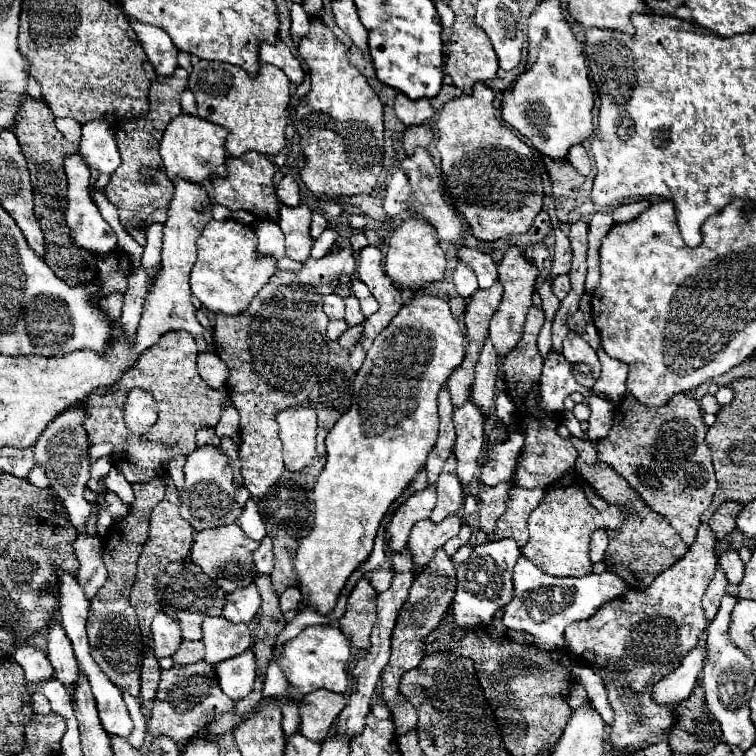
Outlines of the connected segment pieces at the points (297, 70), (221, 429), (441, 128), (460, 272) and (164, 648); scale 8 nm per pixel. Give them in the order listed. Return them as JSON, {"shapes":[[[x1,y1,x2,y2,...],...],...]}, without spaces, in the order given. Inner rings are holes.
{"shapes":[[[276,39,276,43,260,43,260,59,264,63,272,63,276,67,280,67,288,79,292,83,302,83,304,73,302,73,302,65,298,59,294,59,294,55,290,53,288,45,280,39]],[[230,399,226,402,221,412,221,418,217,423,215,429,216,435,220,438,222,436,232,437,233,434,239,431,240,415,233,406]],[[476,83,470,95,462,95,444,105,438,115,438,151,442,155,442,177,444,189,454,209,466,219,470,233,478,241,496,241,500,237,526,233,534,217,542,211,542,155,520,141,506,125,494,115,494,91,484,83]],[[458,263,456,271,454,271,454,285,456,285,456,291,464,299,468,299,478,289,478,283,474,279,474,273,466,265,462,265,462,263]],[[158,613,152,621,152,639,154,639,154,655,156,659,172,657,182,643,180,627,174,619,164,613]]]}

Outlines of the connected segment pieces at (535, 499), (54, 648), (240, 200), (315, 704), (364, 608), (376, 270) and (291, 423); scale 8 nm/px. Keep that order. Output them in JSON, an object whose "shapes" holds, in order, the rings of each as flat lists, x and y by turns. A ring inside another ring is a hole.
{"shapes":[[[512,487,510,489,510,501,506,507,506,513,498,519,494,535,490,539,516,539,516,543,522,547,528,541,528,529,526,521,534,507,544,499,542,489,524,489,524,487]],[[52,621,46,629,48,635,48,659,54,667,54,675,58,681,64,683,68,691,74,691,74,679,78,679,78,663,74,659,74,651,70,639,66,637,62,625]],[[248,151,242,157,228,157,226,159,226,177,212,177,212,187,214,187,214,199,216,203,238,211,250,211,260,219,278,219,278,207,280,201,276,197,274,185,274,163,266,159,262,153]],[[326,689,312,691,300,701,300,733,312,741,324,741,348,697]],[[366,577,358,581,348,597,348,607,340,619,340,629,358,649,370,649,370,631,376,621,376,591]],[[368,245,360,251,358,277,368,285,368,289,380,303,380,309,364,321,364,333,362,333,360,345,364,351,368,351,376,335,380,335,394,319,394,315,402,309,402,295,382,269,382,253,378,247]],[[310,407,284,409,276,415,284,443,284,463,290,471,302,471,316,457,316,413]]]}

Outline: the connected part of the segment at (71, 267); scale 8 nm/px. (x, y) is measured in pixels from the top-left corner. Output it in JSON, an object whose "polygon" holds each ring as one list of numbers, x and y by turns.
{"polygon":[[26,97,20,111,18,111,18,123,14,127,14,133,18,137,18,143,22,147,22,153,28,161,28,171,32,177,32,189,34,189,34,213,36,219,44,231,46,237,46,257,44,261,48,267,66,283,78,285,78,283,88,283,94,281,98,271,96,271,96,257,86,251,76,247,70,237,68,237,68,227,64,221,64,211,66,211,66,189,68,189,68,179,64,173,64,159,78,153,78,145,70,143,54,125,54,113,42,99,32,99]]}

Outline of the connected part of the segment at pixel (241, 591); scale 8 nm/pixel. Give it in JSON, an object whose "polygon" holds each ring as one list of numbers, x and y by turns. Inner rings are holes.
{"polygon":[[250,583,250,587,238,587,238,591,232,591,228,595,222,615,234,623,248,623,260,611,260,603,262,599,258,595,258,589,254,583]]}

